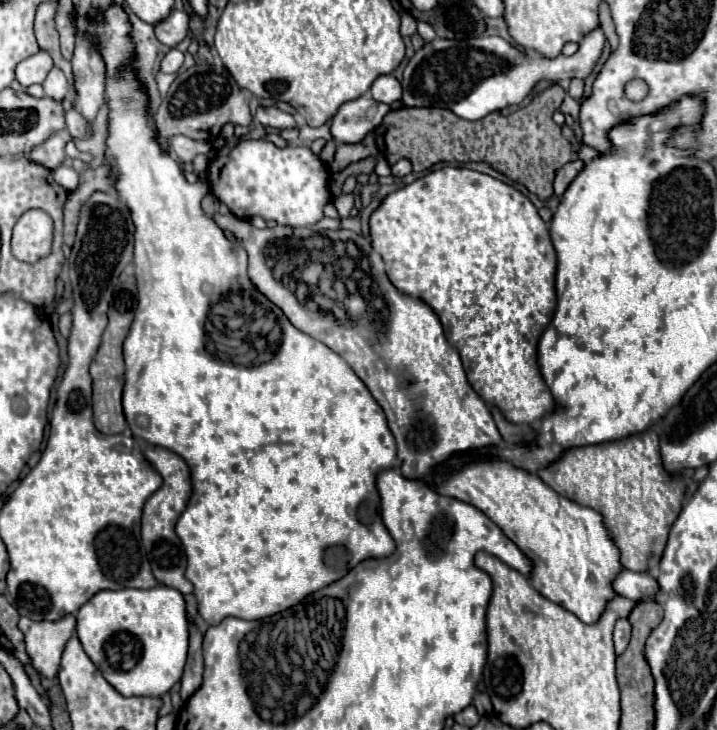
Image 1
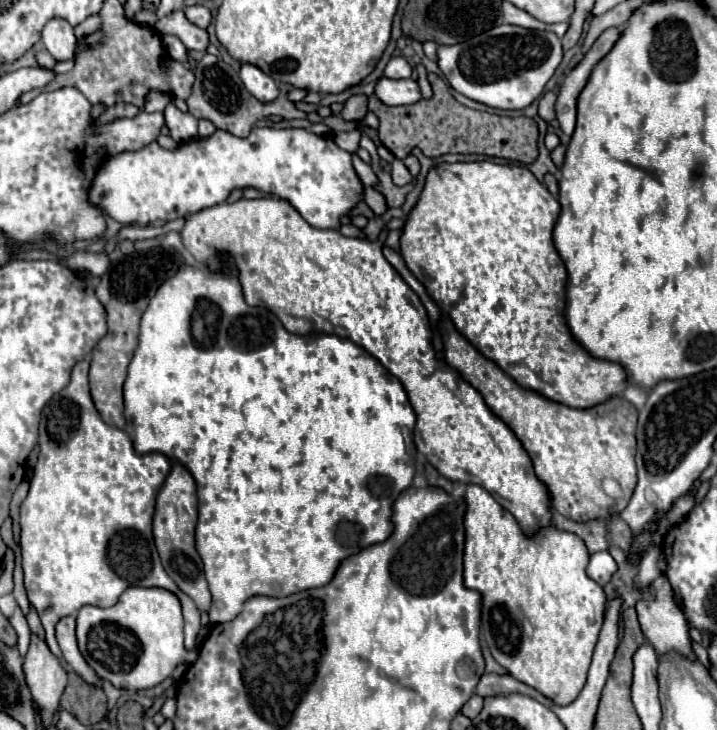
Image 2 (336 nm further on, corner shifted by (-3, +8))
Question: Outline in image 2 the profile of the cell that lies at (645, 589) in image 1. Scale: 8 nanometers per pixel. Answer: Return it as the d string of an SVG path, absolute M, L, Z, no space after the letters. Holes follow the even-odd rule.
M603 550L603 552L595 552L591 556L591 572L587 568L587 574L599 584L599 586L605 586L611 582L613 574L617 572L617 562L613 560L613 556Z

